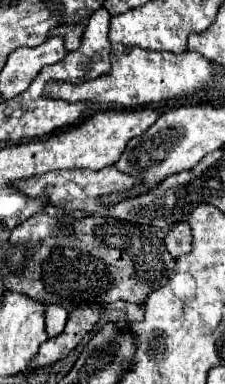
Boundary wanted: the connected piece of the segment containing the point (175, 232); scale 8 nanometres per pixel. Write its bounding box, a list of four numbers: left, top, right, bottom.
[165,222,193,258]

